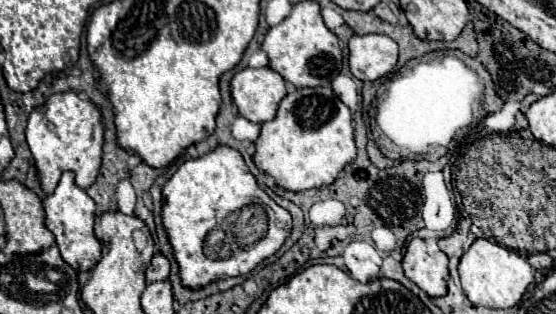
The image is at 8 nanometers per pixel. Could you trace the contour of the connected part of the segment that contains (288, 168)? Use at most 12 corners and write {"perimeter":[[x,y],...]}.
{"perimeter":[[298,88],[262,124],[254,164],[300,192],[356,158],[350,108]]}

